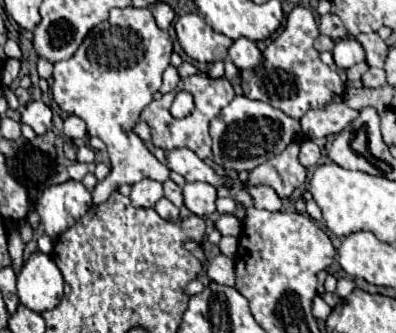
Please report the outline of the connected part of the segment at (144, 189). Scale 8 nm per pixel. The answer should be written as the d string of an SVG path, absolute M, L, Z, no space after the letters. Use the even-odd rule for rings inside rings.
M144 179L138 181L136 185L132 185L132 193L130 193L130 201L134 207L154 207L154 203L164 197L164 189L158 181L152 179Z

